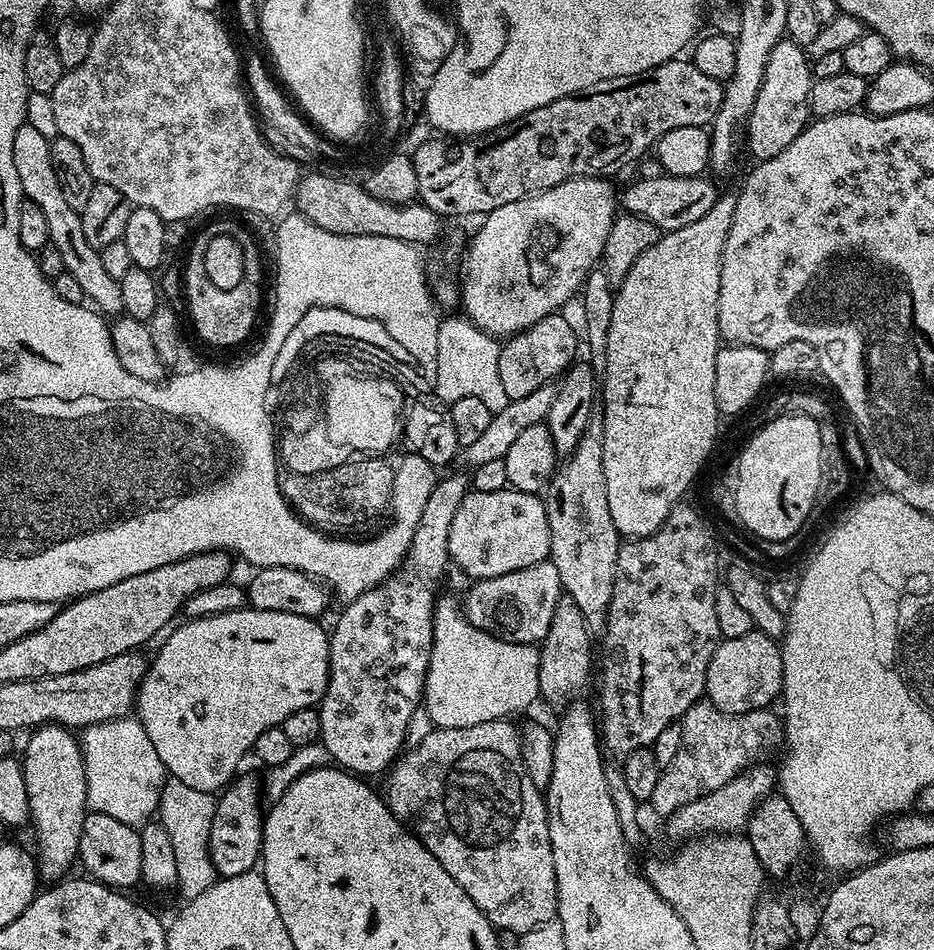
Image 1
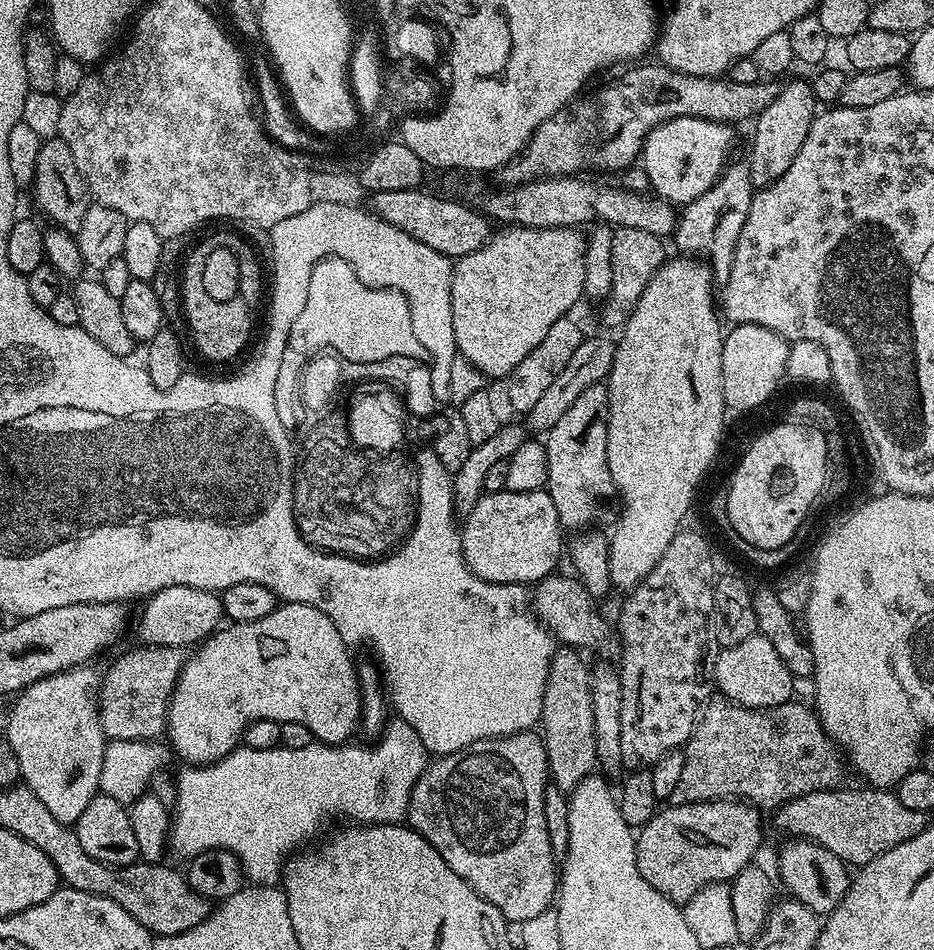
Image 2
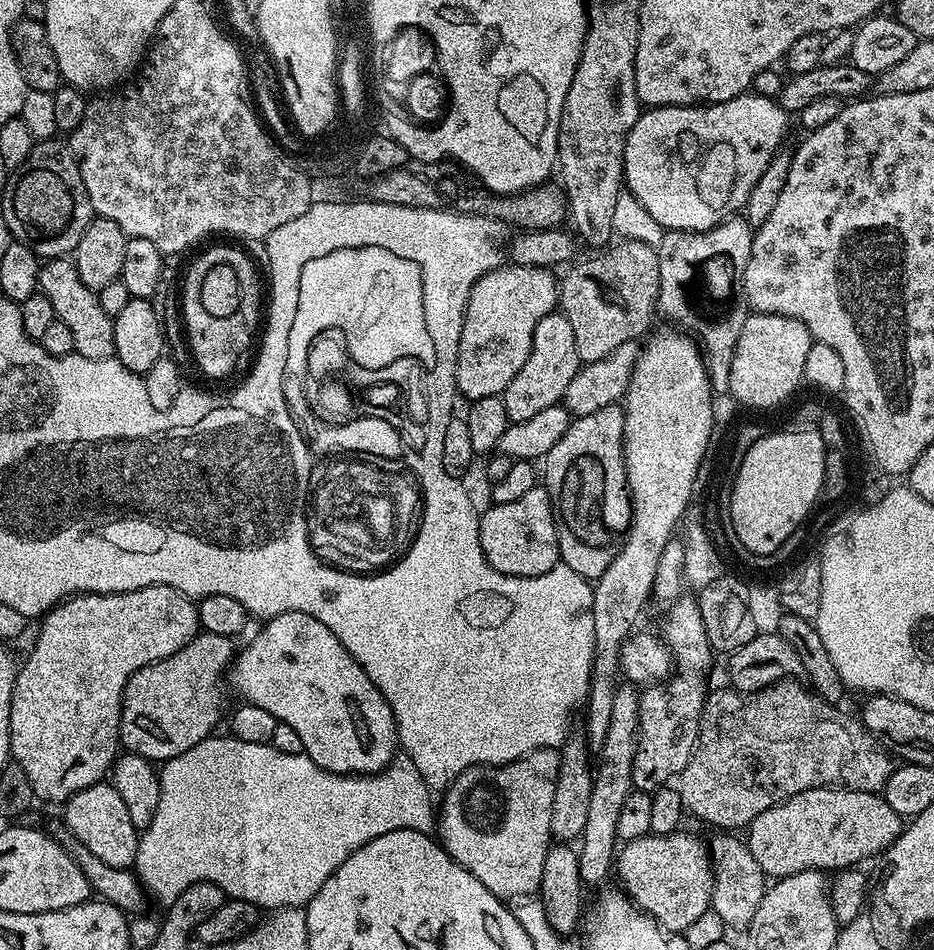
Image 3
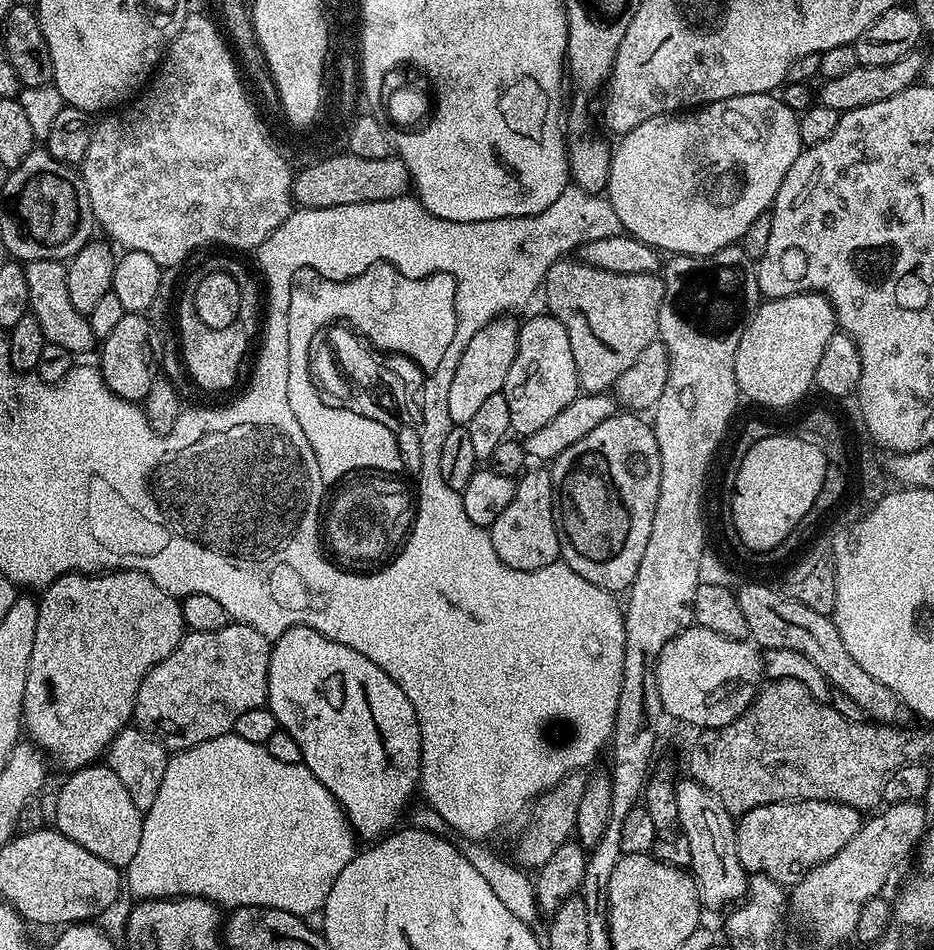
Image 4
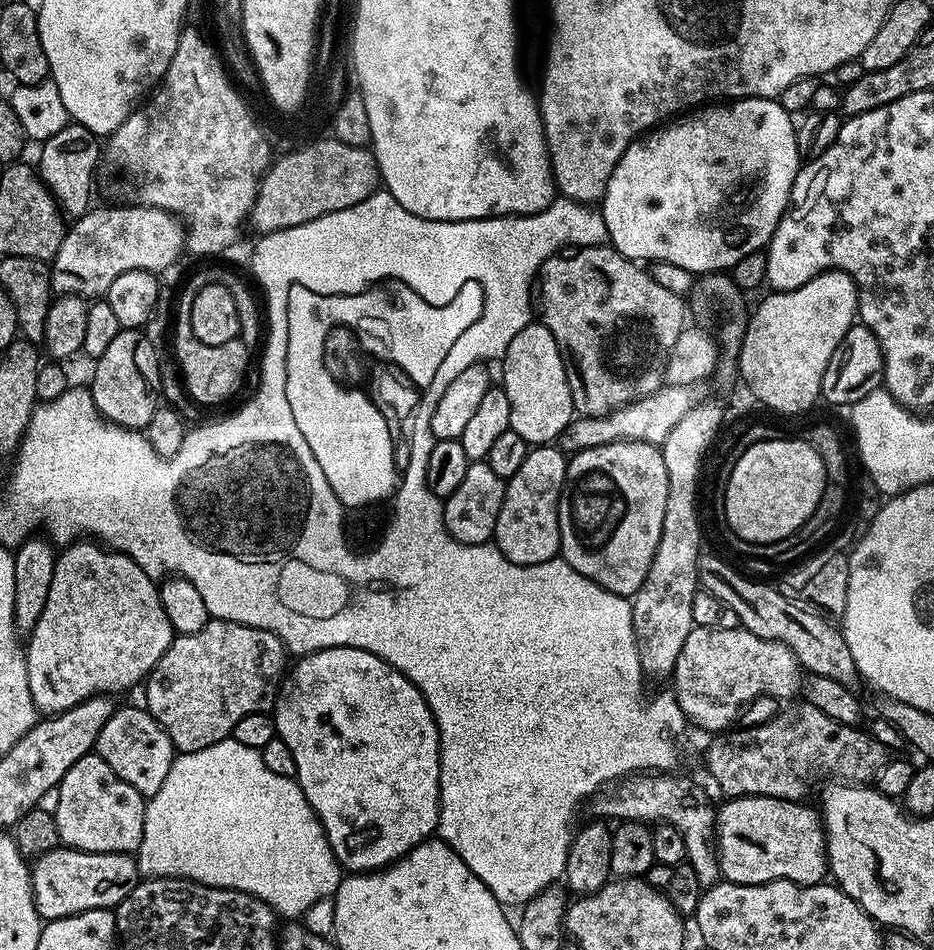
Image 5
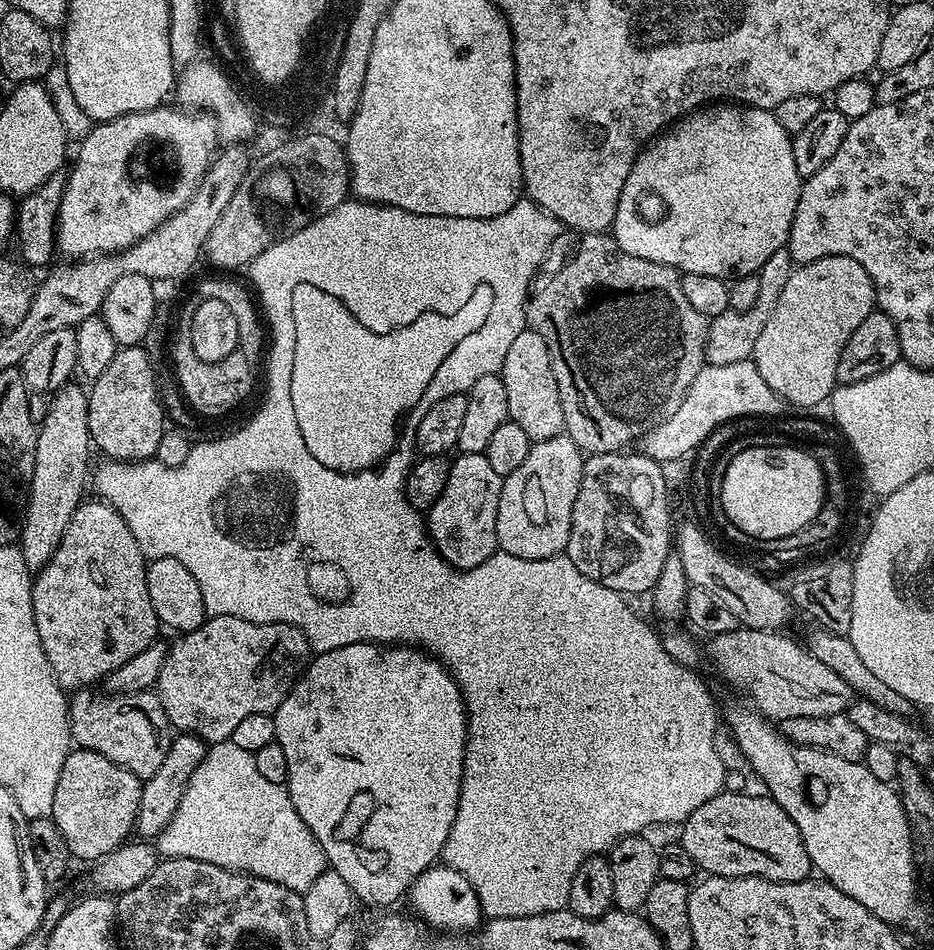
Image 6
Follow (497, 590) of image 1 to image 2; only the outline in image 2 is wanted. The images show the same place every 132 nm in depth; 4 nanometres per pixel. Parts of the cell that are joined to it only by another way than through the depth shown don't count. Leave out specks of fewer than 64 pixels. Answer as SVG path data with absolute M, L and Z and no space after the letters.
M553 574L541 580L534 588L534 615L561 645L571 646L577 650L597 648L601 657L612 658L618 652L618 636L608 629L606 621L600 617L594 598L584 588L579 580L571 575Z

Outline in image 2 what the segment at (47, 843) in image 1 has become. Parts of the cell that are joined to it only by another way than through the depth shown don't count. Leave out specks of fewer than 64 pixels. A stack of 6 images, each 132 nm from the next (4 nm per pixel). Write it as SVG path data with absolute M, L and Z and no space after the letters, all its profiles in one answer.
M91 663L79 664L76 668L71 668L65 672L59 672L53 676L42 678L38 682L28 685L23 692L15 697L16 705L8 712L8 736L6 743L12 747L14 754L18 758L18 766L20 767L21 781L29 788L34 790L34 794L38 794L39 800L46 806L46 810L50 810L50 814L54 814L54 818L58 818L58 822L72 826L75 825L78 818L82 818L82 810L86 810L86 806L90 806L90 802L100 792L100 779L102 778L102 762L106 745L106 737L102 730L102 722L100 721L100 682L102 679L101 669L92 668Z

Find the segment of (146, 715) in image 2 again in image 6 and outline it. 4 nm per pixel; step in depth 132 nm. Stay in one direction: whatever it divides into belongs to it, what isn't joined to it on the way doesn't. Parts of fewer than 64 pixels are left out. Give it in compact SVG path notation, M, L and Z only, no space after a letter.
M208 616L204 624L198 626L198 630L190 630L177 635L175 639L177 640L171 641L166 654L166 662L162 662L162 674L158 678L154 691L160 697L160 705L166 714L169 725L177 733L196 736L208 746L221 744L223 740L232 739L234 730L242 722L242 718L247 718L250 714L275 713L277 706L286 698L286 694L292 689L293 684L296 683L300 673L304 671L310 660L308 640L302 634L302 630L298 630L293 624L259 624L258 622L246 622L246 618Z

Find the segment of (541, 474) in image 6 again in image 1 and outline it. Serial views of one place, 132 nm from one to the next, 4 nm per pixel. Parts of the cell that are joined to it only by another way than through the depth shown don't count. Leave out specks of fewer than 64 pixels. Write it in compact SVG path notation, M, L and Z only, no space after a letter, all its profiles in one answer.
M510 487L497 492L469 490L466 498L462 498L462 506L458 506L458 511L454 513L454 522L450 522L448 554L451 563L472 576L473 581L498 578L498 574L510 574L549 559L550 522L546 518L543 499L537 493L518 492Z

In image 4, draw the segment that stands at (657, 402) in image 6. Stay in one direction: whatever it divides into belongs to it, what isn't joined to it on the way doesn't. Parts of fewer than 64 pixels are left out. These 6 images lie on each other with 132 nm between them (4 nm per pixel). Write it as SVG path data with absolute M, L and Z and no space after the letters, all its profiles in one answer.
M561 258L554 266L550 266L550 270L545 274L542 281L542 296L548 299L547 311L556 316L558 322L562 322L562 326L566 328L566 338L570 340L570 350L574 354L574 366L578 370L578 382L581 389L584 392L608 392L615 385L616 379L634 364L638 354L642 354L642 350L646 350L646 346L650 346L650 342L657 339L658 310L662 306L662 298L664 297L664 281L659 275L610 274L606 270L598 270L594 266L581 264L572 258Z

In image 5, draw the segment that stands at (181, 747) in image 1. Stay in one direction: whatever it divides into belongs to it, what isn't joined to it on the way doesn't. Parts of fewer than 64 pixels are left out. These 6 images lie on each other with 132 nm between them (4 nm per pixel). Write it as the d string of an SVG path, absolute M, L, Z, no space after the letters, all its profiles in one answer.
M322 648L299 657L280 685L274 719L277 737L294 754L294 779L322 822L345 873L387 868L437 831L440 731L426 698L394 666L361 648Z

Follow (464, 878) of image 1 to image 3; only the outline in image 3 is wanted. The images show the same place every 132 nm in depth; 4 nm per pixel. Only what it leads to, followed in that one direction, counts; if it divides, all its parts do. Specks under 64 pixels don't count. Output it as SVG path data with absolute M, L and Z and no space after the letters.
M539 748L509 764L489 766L478 764L467 768L454 782L443 789L444 801L438 804L438 840L444 849L461 864L486 890L501 898L528 898L539 893L542 866L553 843L550 830L552 799L556 793L556 775L560 770L560 753Z

